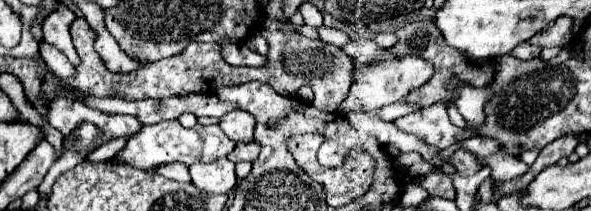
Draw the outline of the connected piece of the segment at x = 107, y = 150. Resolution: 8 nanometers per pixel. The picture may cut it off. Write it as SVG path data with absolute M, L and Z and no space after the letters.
M127 137L115 139L115 141L111 141L111 143L95 149L95 151L91 151L87 155L87 161L93 161L95 163L95 161L109 161L109 159L113 159L113 155L117 153L117 149L123 149L125 147L125 141L127 141Z

